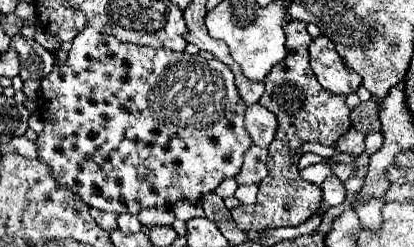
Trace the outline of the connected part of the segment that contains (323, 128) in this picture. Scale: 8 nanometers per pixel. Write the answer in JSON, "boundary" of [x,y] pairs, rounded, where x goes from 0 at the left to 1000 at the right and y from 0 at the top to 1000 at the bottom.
{"boundary":[[[698,73],[688,89],[693,227],[664,259],[640,316],[640,381],[626,421],[669,470],[669,551],[650,583],[645,632],[645,721],[626,745],[621,818],[606,834],[572,834],[558,850],[568,907],[582,931],[640,931],[674,915],[722,915],[751,883],[775,834],[775,769],[761,745],[727,729],[717,656],[727,640],[727,583],[771,575],[804,591],[824,543],[848,518],[848,437],[833,421],[833,389],[800,381],[775,356],[751,267],[746,267],[746,178],[756,154],[742,130],[742,97]]]}

